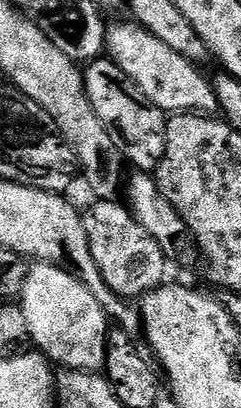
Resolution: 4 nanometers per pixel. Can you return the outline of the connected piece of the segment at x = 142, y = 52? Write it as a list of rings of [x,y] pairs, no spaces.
[[[126,20],[119,21],[116,25],[114,23],[108,24],[105,49],[110,60],[115,61],[117,67],[121,67],[121,71],[125,71],[125,75],[129,75],[129,79],[133,79],[133,83],[137,83],[137,87],[141,87],[141,91],[145,91],[145,95],[150,101],[162,109],[164,113],[168,115],[177,113],[214,114],[219,108],[219,103],[214,84],[208,78],[207,81],[203,78],[204,70],[189,59],[177,55],[177,51],[173,51],[173,47],[165,47],[165,43],[161,43],[161,39],[149,35],[149,31],[145,31],[141,26],[136,25],[134,20]]]

